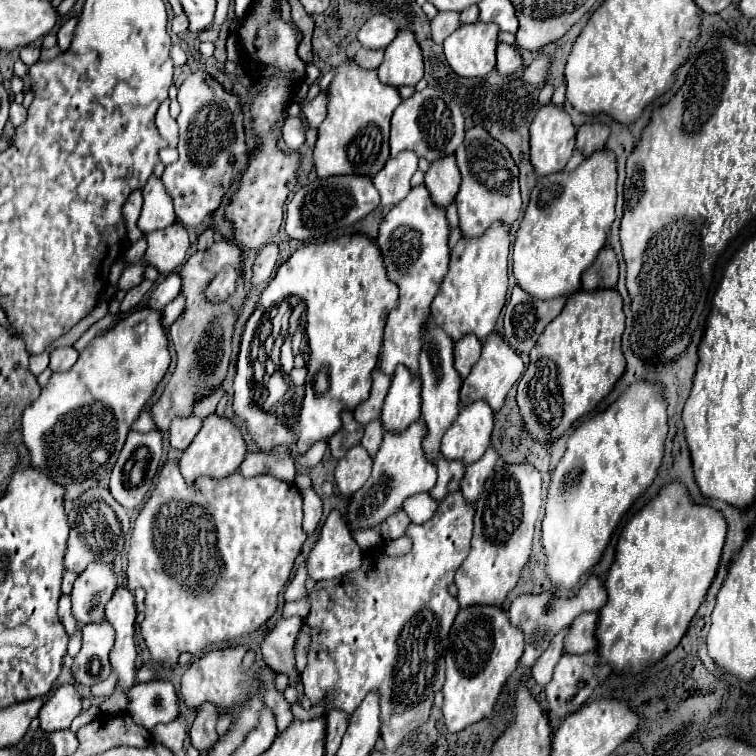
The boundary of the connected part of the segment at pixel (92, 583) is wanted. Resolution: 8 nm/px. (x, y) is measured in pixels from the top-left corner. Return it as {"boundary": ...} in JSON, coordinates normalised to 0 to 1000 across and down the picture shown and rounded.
{"boundary":[[[123,743],[110,759],[102,762],[94,796],[97,815],[104,825],[136,823],[139,820],[139,799],[155,778],[155,765],[149,751],[136,743]]]}

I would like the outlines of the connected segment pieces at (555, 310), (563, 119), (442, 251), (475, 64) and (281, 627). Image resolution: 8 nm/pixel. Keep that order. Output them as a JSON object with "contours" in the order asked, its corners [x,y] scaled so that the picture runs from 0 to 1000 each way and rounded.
{"contours":[[[[687,378],[679,381],[676,394],[668,405],[668,450],[689,468],[700,468],[702,460],[710,455],[713,444],[718,442],[721,431],[745,410],[747,394],[731,394],[716,399],[689,384]]],[[[734,138],[716,140],[702,161],[702,217],[713,235],[742,228],[761,196],[761,167]]],[[[560,243],[549,246],[538,257],[538,262],[533,262],[522,275],[517,275],[501,299],[501,312],[496,320],[507,336],[515,370],[528,378],[528,405],[515,413],[504,463],[504,489],[512,497],[520,497],[528,481],[538,484],[549,497],[554,497],[560,434],[570,421],[567,405],[581,386],[586,365],[591,362],[591,315],[594,299],[589,291],[589,278],[570,267],[567,251]]],[[[628,29],[607,34],[589,53],[589,77],[602,98],[615,103],[642,101],[655,90],[660,34]]],[[[372,817],[369,825],[353,836],[353,841],[345,849],[345,865],[351,876],[364,889],[374,889],[382,894],[382,905],[393,907],[398,902],[398,889],[390,881],[390,844],[398,828],[398,817]]]]}

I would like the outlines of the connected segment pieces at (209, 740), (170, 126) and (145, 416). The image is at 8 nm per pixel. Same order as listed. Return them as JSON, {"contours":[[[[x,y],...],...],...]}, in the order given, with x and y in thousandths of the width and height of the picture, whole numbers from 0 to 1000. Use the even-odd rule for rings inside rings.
{"contours":[[[[271,931],[266,934],[266,939],[261,939],[261,950],[253,963],[253,984],[263,995],[274,995],[287,981],[287,968],[284,968],[287,944],[290,942],[282,931]]],[[[218,135],[208,148],[208,169],[224,188],[224,193],[231,196],[237,188],[237,164],[224,153],[224,135]]],[[[192,540],[187,545],[187,550],[179,556],[179,561],[173,563],[173,569],[184,569],[184,571],[194,571],[194,569],[202,569],[205,566],[205,556],[202,556],[202,548],[200,548],[200,540]]]]}

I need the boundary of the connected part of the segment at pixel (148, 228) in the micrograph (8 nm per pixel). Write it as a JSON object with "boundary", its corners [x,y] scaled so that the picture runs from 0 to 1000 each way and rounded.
{"boundary":[[[210,233],[197,235],[194,246],[189,249],[189,262],[192,262],[192,267],[189,267],[189,278],[187,278],[181,299],[192,310],[197,310],[208,302],[221,302],[234,291],[234,286],[229,280],[229,265],[221,257],[221,249]]]}

